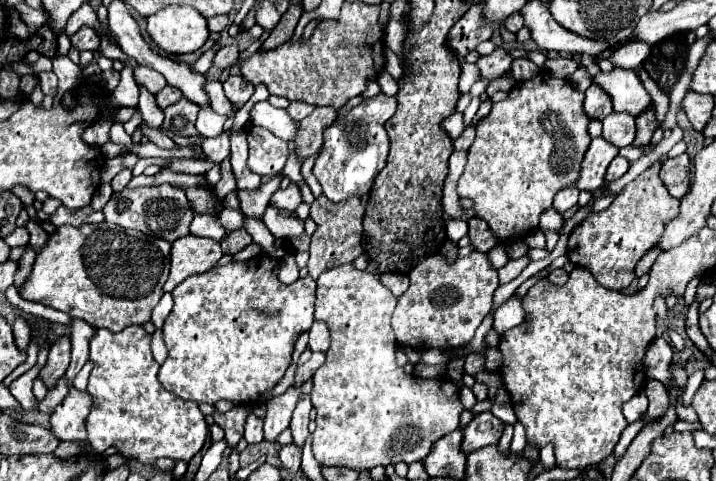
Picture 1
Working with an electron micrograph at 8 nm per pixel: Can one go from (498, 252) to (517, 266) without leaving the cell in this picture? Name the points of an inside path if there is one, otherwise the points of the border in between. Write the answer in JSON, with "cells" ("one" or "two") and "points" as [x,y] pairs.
{"cells":"two","points":[[498,271],[500,268],[504,267],[509,262],[509,259]]}

